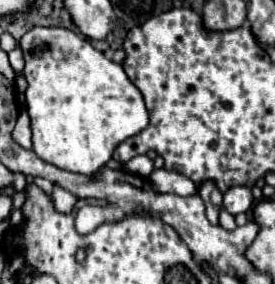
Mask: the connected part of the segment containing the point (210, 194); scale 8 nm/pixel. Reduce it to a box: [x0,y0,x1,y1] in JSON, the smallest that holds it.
[198,182,222,226]

